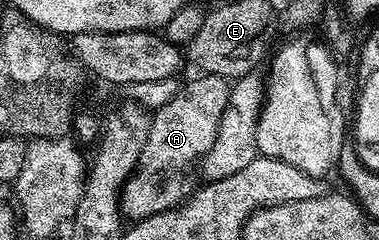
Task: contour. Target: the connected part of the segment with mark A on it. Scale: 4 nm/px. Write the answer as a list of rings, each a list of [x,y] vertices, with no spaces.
[[[203,81],[207,82],[191,82],[188,86],[186,83],[179,91],[173,109],[160,113],[152,121],[151,131],[147,133],[147,143],[139,157],[139,165],[123,185],[121,210],[128,219],[147,218],[170,210],[179,206],[186,197],[187,182],[183,176],[185,169],[193,160],[198,161],[206,154],[215,142],[219,122],[231,95],[230,81]]]

